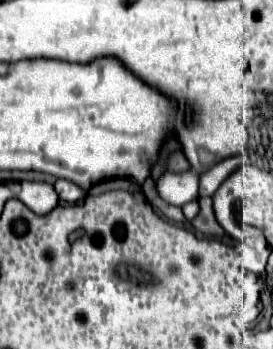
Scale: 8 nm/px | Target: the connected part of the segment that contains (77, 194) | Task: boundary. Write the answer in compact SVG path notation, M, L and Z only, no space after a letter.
M56 180L54 188L56 188L60 200L64 200L64 202L78 202L86 196L86 190L82 190L78 184L74 184L70 180Z

